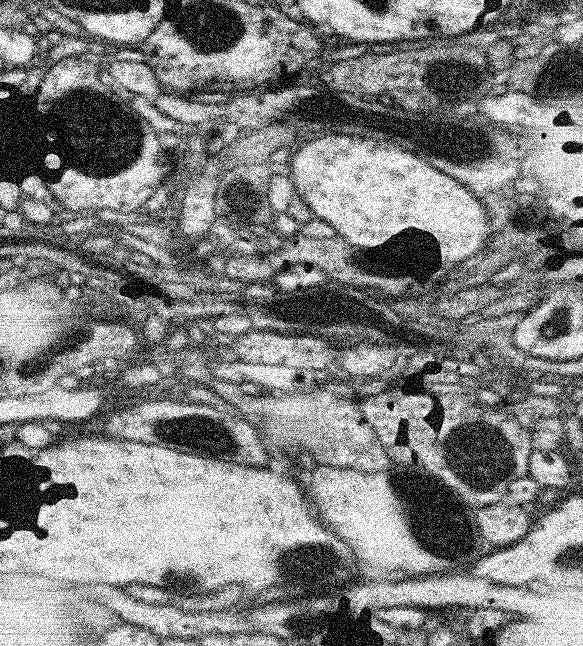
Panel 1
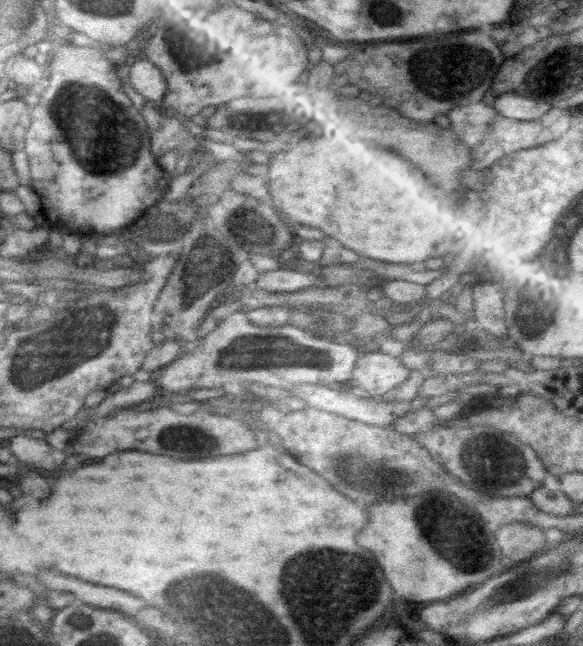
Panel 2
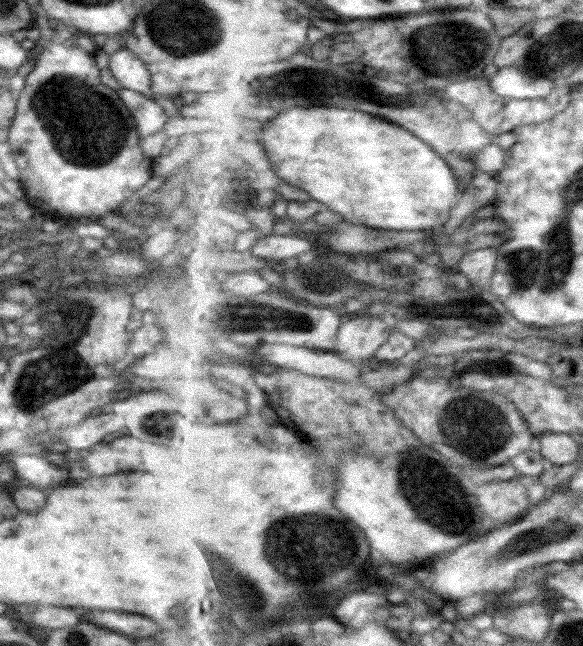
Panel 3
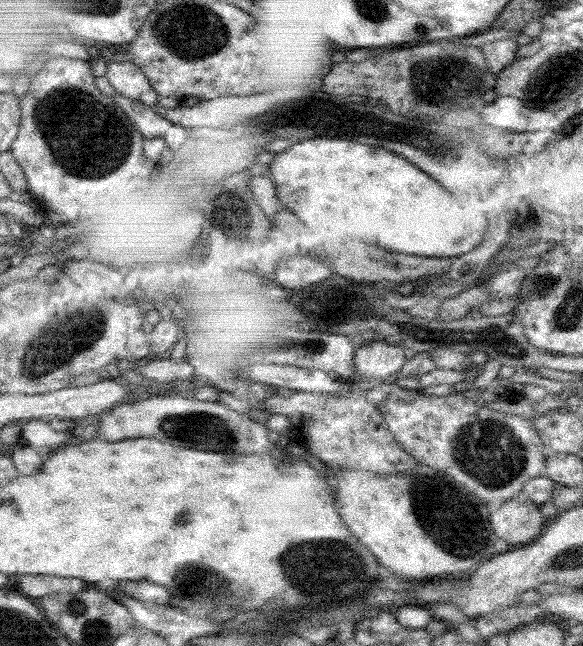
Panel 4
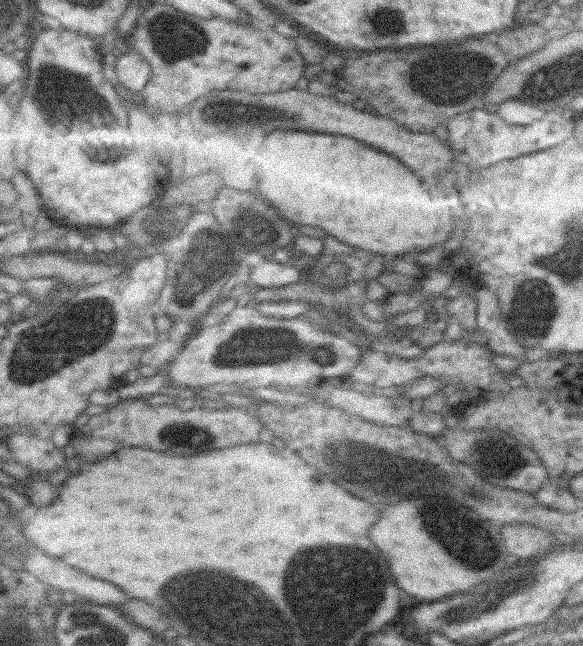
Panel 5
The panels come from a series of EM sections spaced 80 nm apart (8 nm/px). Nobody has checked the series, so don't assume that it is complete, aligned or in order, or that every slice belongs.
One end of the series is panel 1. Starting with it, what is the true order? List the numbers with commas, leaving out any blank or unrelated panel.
1, 4, 3, 2, 5

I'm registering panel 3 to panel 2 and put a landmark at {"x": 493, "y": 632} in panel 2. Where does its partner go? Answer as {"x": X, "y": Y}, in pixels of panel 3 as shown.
{"x": 478, "y": 597}

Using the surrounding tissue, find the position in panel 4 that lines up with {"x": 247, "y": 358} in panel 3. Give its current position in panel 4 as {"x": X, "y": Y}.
{"x": 264, "y": 384}

